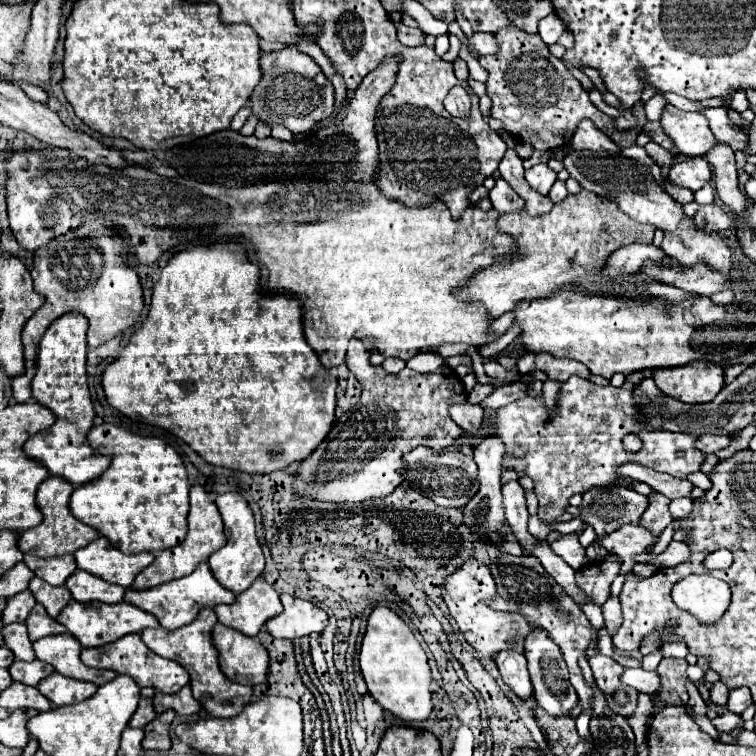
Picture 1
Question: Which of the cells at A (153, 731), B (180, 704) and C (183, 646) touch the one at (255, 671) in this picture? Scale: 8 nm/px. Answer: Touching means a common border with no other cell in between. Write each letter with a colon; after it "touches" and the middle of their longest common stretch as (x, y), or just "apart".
A: apart
B: apart
C: touches (219, 664)

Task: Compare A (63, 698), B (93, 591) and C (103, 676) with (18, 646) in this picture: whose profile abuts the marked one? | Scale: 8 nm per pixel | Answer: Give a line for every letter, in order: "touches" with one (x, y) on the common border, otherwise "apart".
A: apart
B: apart
C: touches (33, 650)

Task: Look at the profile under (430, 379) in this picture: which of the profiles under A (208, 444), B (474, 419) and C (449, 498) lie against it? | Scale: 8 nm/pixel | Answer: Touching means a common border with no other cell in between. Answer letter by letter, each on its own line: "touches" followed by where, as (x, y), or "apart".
A: touches (317, 446)
B: touches (451, 416)
C: touches (416, 447)

